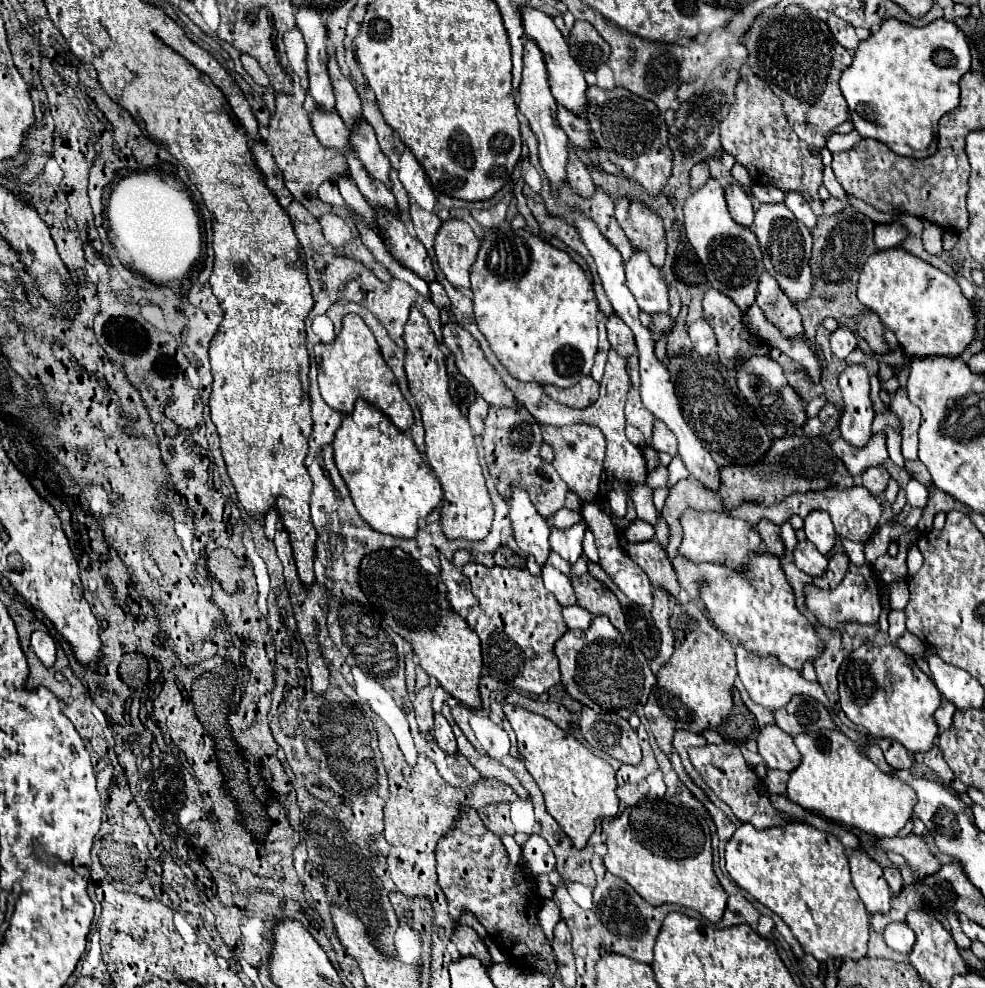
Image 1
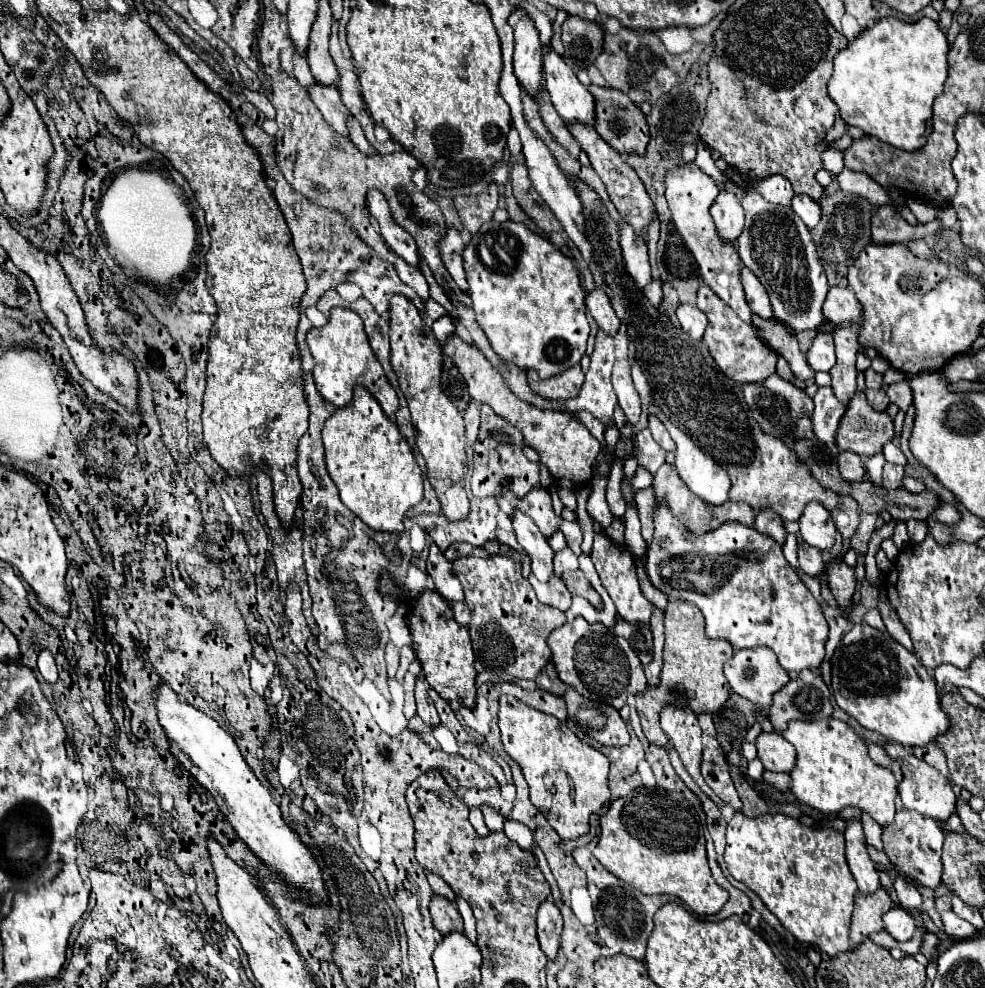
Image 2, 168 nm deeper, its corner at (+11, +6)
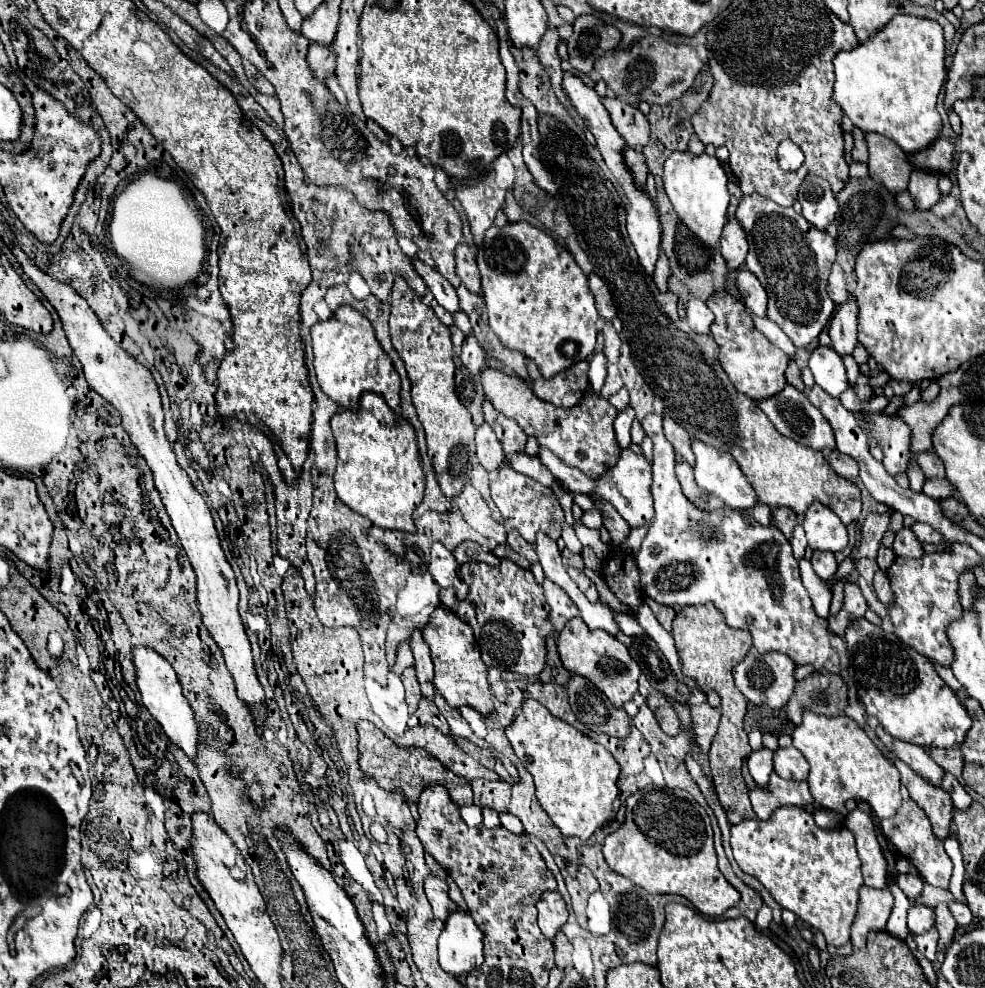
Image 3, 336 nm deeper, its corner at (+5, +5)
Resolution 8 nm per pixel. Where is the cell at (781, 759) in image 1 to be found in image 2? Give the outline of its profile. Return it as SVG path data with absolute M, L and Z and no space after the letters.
M761 732L757 738L757 750L765 770L791 772L795 766L795 750L779 732Z

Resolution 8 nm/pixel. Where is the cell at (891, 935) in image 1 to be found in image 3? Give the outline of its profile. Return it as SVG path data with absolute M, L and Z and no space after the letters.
M913 905L907 915L907 927L913 935L925 933L935 925L935 909L927 905Z

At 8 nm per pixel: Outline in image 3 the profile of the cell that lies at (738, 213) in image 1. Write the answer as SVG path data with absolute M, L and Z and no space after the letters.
M731 219L725 223L723 233L721 233L721 251L723 251L723 259L729 267L729 271L737 271L747 257L747 237L743 227Z

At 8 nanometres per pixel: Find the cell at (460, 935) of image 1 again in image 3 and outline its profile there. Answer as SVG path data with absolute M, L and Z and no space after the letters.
M429 875L423 883L425 883L425 895L433 907L435 917L445 921L451 911L457 911L457 905L451 901L451 897L447 893L447 883L443 879Z

